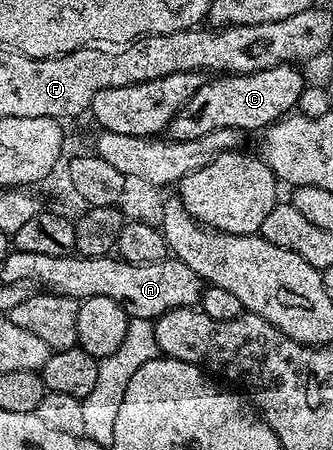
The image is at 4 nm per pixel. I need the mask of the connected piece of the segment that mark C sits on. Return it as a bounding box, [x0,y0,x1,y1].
[167,63,306,140]

